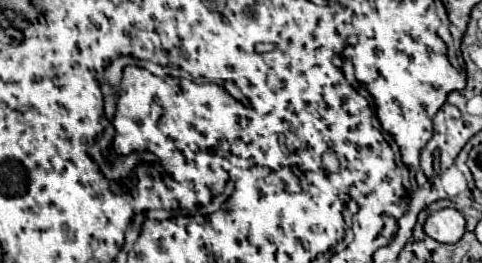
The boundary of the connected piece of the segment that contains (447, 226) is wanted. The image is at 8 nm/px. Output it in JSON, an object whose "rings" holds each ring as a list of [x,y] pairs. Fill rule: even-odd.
{"rings":[[[443,208],[425,222],[425,234],[443,244],[455,244],[465,232],[465,218],[455,208]]]}

